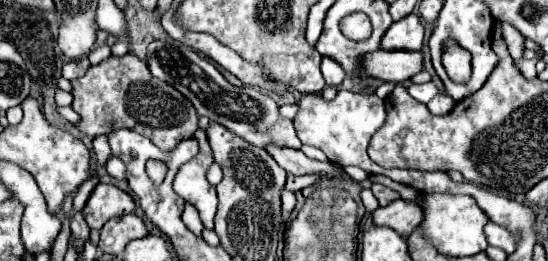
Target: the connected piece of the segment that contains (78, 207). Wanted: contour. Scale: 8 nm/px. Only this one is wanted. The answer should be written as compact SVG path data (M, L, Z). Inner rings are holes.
M97 175L86 180L77 190L73 199L73 206L75 212L81 212L90 197L92 190L100 182L100 177Z

